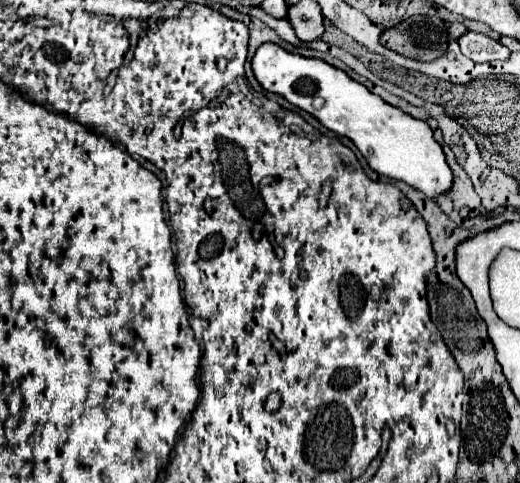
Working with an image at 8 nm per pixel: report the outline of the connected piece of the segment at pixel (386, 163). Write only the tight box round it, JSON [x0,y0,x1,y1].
[252,42,452,200]

